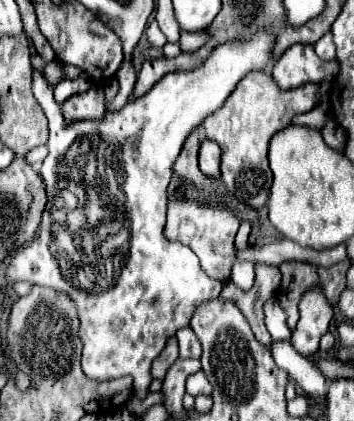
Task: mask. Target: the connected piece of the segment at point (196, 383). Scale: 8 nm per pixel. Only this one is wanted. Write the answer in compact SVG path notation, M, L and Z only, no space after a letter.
M200 370L196 374L192 374L186 382L186 392L190 396L198 396L198 394L204 394L204 396L210 396L212 394L212 386L210 382L206 380L206 374Z

